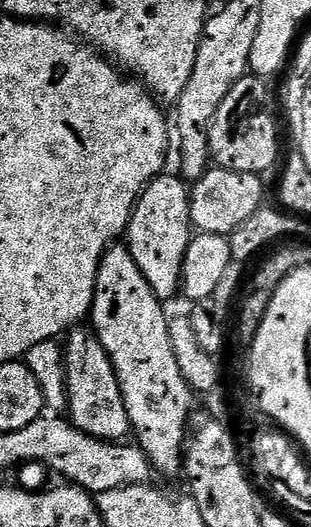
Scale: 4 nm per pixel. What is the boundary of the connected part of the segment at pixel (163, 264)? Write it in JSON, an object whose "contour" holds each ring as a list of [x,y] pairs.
{"contour":[[[158,176],[145,187],[126,230],[126,244],[130,255],[134,255],[134,263],[138,263],[138,271],[146,275],[146,283],[150,283],[154,295],[161,299],[181,292],[184,260],[194,236],[189,186],[179,176],[168,176]]]}

